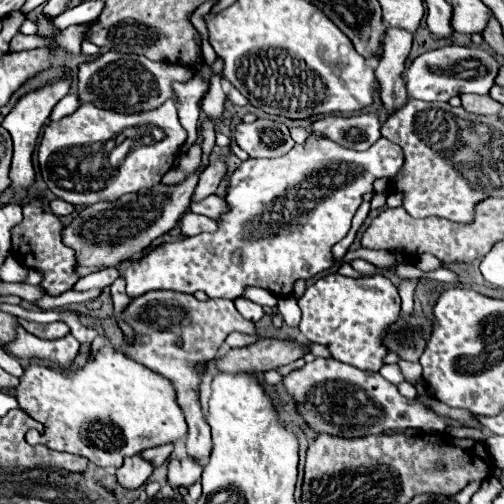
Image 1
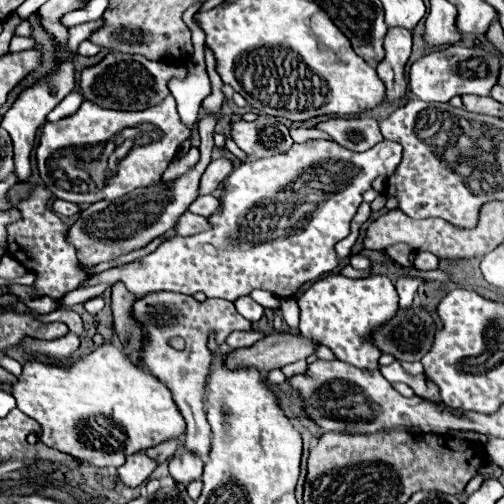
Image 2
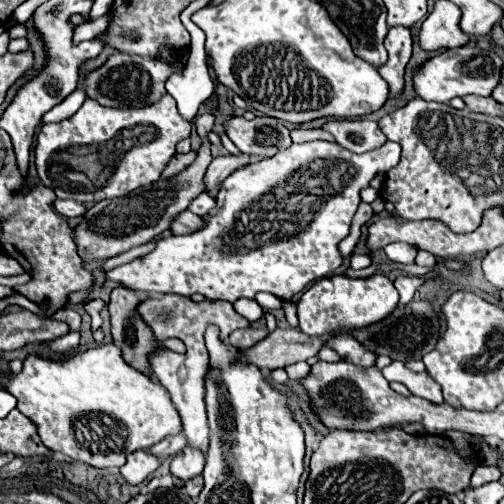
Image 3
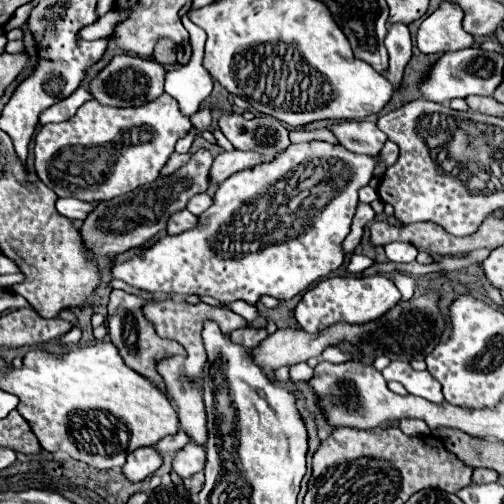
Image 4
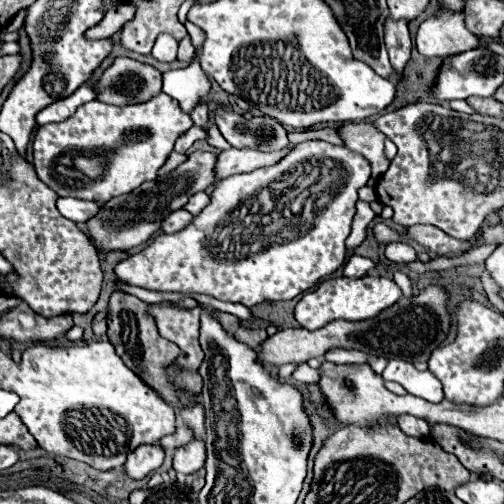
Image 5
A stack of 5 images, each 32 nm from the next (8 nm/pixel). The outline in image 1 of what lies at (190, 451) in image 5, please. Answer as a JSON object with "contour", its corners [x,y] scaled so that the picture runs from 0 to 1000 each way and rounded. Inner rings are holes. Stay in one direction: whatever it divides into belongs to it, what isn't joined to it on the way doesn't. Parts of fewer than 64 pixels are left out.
{"contour":[[[377,905],[369,909],[341,909],[333,917],[333,952],[345,968],[353,964],[377,964],[393,956],[401,944],[401,921]]]}

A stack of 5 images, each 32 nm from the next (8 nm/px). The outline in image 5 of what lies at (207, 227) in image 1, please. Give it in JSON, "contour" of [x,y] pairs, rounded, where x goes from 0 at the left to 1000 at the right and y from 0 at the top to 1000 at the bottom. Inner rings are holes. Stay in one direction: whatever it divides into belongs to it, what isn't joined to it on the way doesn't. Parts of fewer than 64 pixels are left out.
{"contour":[[[357,413],[357,417],[345,417],[333,433],[325,433],[325,440],[321,440],[321,456],[325,456],[329,464],[353,460],[357,452],[373,448],[373,437],[381,437],[381,425],[377,425],[377,421],[365,421],[361,413]]]}

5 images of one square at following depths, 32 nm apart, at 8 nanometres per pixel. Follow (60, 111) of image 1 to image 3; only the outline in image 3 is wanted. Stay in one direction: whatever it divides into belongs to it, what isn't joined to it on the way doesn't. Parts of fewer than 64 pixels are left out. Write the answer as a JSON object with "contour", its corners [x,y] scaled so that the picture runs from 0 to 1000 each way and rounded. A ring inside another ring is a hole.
{"contour":[[[151,175],[151,183],[143,183],[135,194],[127,194],[119,206],[111,206],[107,214],[99,214],[87,230],[83,230],[83,242],[95,246],[95,242],[123,242],[123,238],[135,238],[171,198],[171,183],[167,175]]]}

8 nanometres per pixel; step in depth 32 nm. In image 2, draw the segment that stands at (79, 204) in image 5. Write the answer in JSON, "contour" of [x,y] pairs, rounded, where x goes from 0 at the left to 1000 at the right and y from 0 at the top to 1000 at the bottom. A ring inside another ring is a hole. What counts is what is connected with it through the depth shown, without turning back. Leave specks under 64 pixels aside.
{"contour":[[[107,397],[103,405],[107,421],[119,425],[119,429],[147,429],[147,425],[159,425],[159,409],[147,405],[147,401],[131,401],[131,397]]]}

